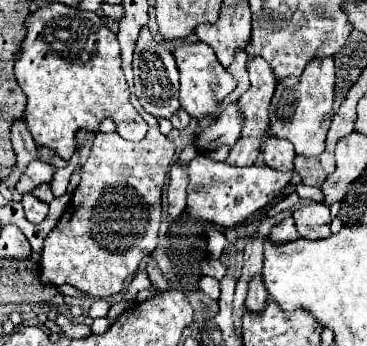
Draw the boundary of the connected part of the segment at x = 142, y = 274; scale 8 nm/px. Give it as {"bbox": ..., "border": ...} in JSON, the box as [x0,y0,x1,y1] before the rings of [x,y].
{"bbox":[123,270,157,301],"border":[[[145,270],[140,271],[136,274],[134,279],[132,280],[125,297],[123,298],[124,301],[128,300],[136,300],[136,296],[139,293],[139,291],[142,291],[143,289],[149,289],[152,288],[155,291],[155,294],[157,294],[157,289],[153,287],[153,284],[148,278],[148,275]]]}

